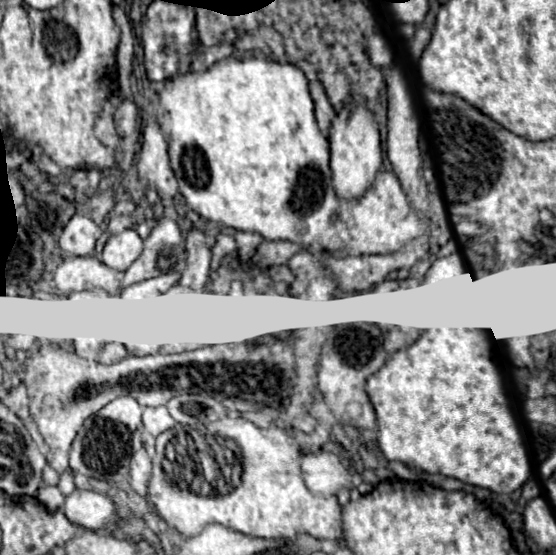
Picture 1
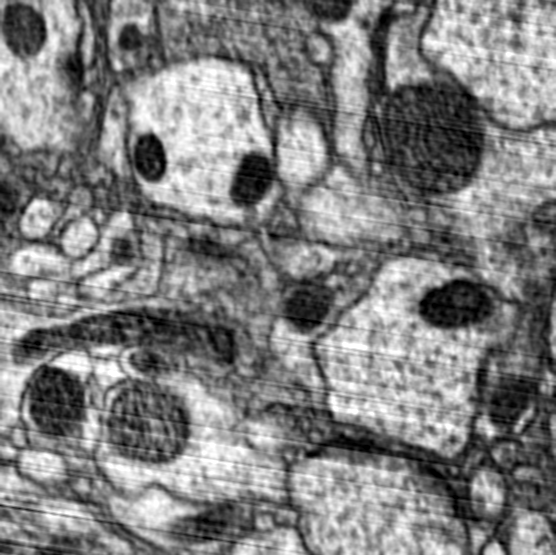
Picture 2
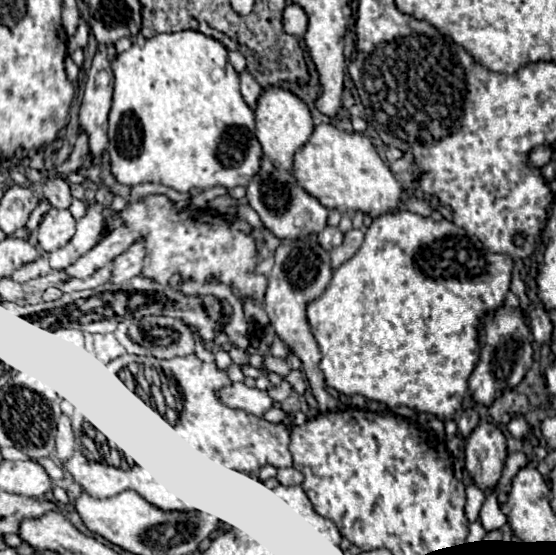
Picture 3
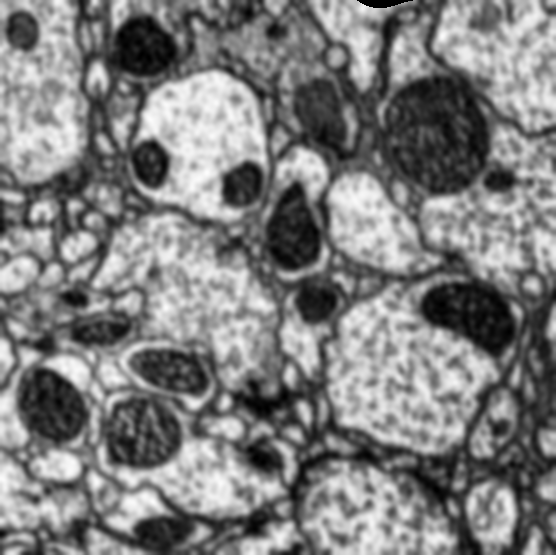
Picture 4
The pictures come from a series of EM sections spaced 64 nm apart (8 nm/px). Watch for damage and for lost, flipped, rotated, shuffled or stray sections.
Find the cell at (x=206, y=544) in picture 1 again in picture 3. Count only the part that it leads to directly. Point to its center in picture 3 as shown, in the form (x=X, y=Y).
(x=129, y=520)

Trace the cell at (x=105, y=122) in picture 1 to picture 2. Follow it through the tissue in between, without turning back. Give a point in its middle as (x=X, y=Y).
(x=89, y=77)

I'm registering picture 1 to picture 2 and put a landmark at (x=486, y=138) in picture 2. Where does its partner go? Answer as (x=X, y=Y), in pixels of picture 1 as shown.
(x=508, y=148)

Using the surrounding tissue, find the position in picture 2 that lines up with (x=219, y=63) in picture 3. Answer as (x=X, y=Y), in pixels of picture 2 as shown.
(x=246, y=92)

